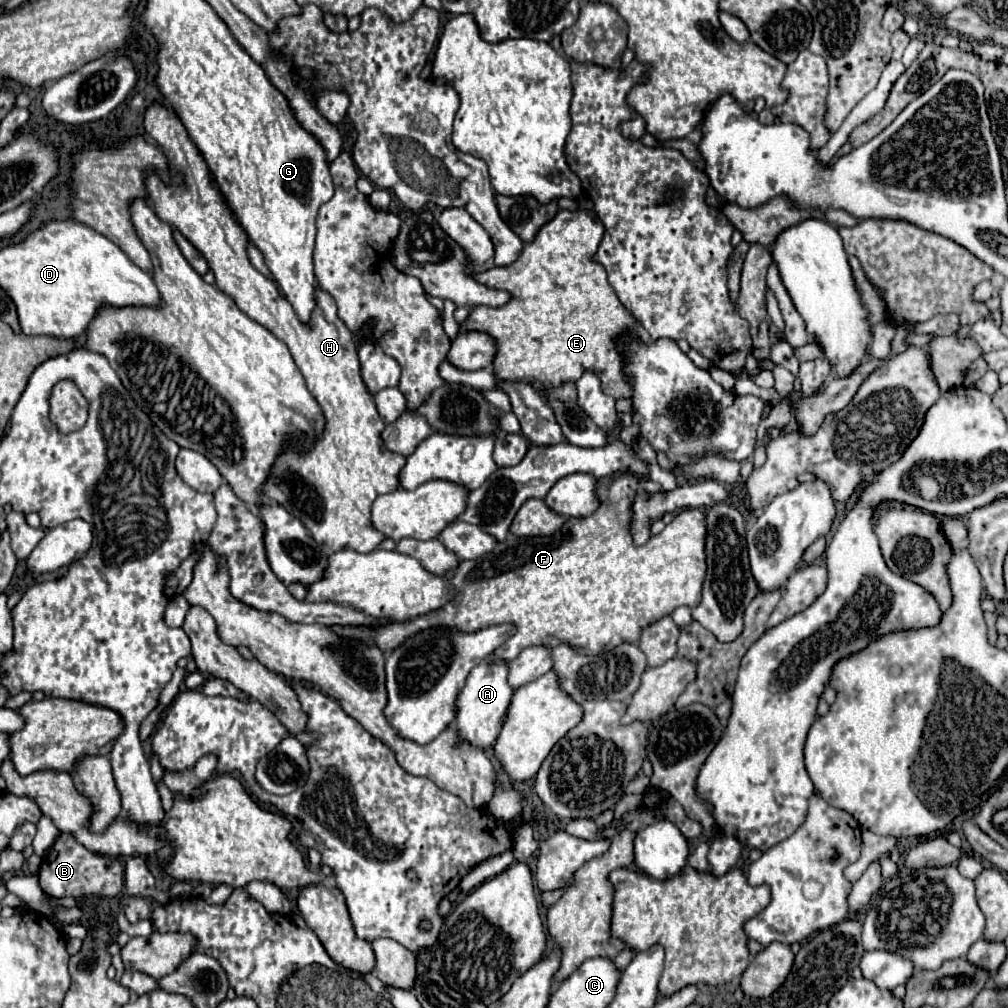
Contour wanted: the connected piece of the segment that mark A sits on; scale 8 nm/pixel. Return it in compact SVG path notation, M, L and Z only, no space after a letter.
M485 659L481 661L469 675L463 691L457 697L457 719L455 719L455 727L461 733L461 737L465 741L469 741L471 745L485 749L489 745L495 743L495 739L501 733L501 725L507 717L507 709L509 709L509 701L513 697L513 687L507 681L509 675L509 663L507 661L493 661L493 659Z

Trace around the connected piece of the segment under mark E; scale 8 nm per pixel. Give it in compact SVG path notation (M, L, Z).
M561 209L561 211L555 215L553 221L549 221L549 223L545 223L545 225L541 227L541 231L537 233L535 241L531 241L531 243L527 243L527 245L523 247L521 255L519 255L519 259L517 259L515 263L511 263L511 265L507 265L507 267L493 267L493 269L489 269L489 271L483 271L483 273L477 273L477 275L475 275L475 277L477 277L481 283L485 283L487 287L503 289L503 291L509 291L509 293L511 293L511 301L509 301L507 305L499 307L499 309L493 309L493 307L475 307L475 309L471 311L471 315L467 317L467 321L463 323L463 327L461 327L461 331L471 331L471 329L475 329L475 331L485 331L485 333L489 333L491 337L497 339L497 355L495 355L493 367L495 367L495 375L497 375L499 379L503 379L503 381L543 381L543 385L545 385L547 389L551 389L551 387L561 385L563 381L577 381L577 379L583 375L583 371L593 369L593 371L599 373L601 383L603 383L603 391L605 391L607 395L613 395L615 399L631 399L633 387L629 385L629 377L623 373L625 357L621 357L621 349L619 349L617 339L619 339L621 335L637 335L637 321L635 321L635 317L633 317L627 309L623 309L621 301L617 299L615 291L611 289L611 285L609 285L609 281L607 281L605 267L603 267L601 263L595 263L595 261L593 261L593 255L597 253L597 247L599 247L603 235L605 235L605 227L601 225L599 217L597 217L593 211L579 211L579 209L577 209L577 211L565 211L565 209Z

